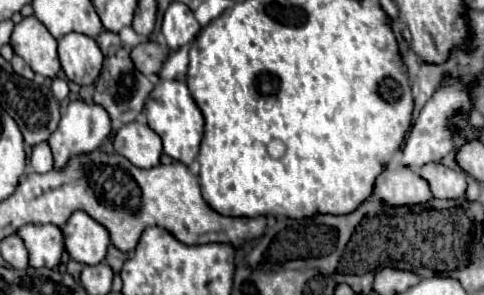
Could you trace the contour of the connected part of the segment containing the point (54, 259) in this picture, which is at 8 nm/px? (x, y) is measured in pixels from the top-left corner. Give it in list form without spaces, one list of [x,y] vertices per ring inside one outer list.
[[[27,224],[17,232],[29,252],[29,266],[55,268],[63,254],[61,230],[53,224]]]

